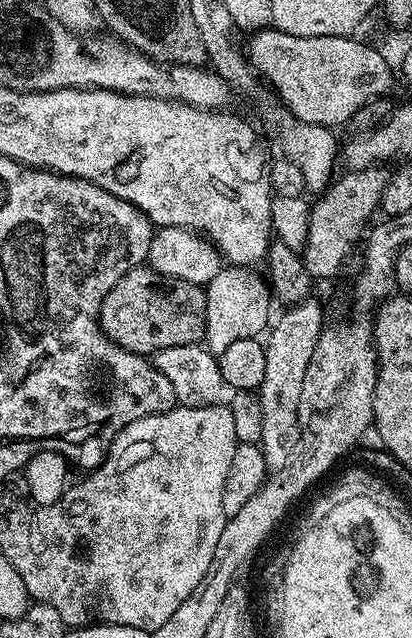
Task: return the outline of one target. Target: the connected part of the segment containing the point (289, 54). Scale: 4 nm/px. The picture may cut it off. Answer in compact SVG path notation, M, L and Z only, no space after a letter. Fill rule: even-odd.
M268 28L256 30L248 38L251 39L247 42L247 48L245 44L245 57L252 71L279 93L276 94L278 101L302 122L328 128L343 128L361 108L391 94L391 85L395 78L391 75L390 64L373 47L358 42L355 36L297 36Z

